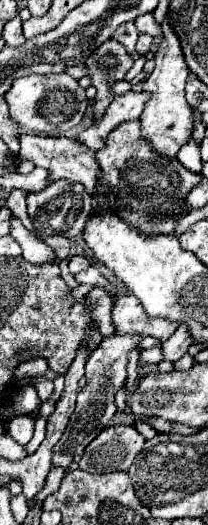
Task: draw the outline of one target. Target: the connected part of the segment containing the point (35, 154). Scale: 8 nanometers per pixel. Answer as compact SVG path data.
M25 134L21 136L21 158L17 158L19 162L23 160L33 160L35 166L49 170L51 178L67 178L71 182L79 182L85 186L85 192L95 198L99 194L97 184L101 178L101 168L95 160L95 154L85 154L85 150L77 150L77 142L73 142L73 138L67 136L35 136L35 134Z

